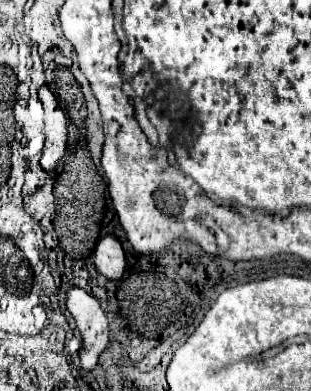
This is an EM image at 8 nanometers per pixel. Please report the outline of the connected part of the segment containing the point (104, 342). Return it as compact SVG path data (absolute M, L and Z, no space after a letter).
M82 288L68 290L66 308L74 316L76 328L82 334L82 348L78 350L80 366L84 370L94 370L98 356L108 346L108 318L98 300Z

